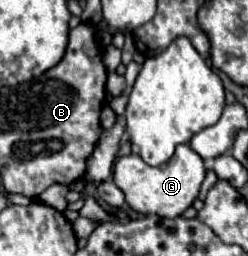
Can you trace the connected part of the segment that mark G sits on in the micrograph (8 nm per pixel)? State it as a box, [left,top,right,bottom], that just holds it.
[112,144,206,218]

